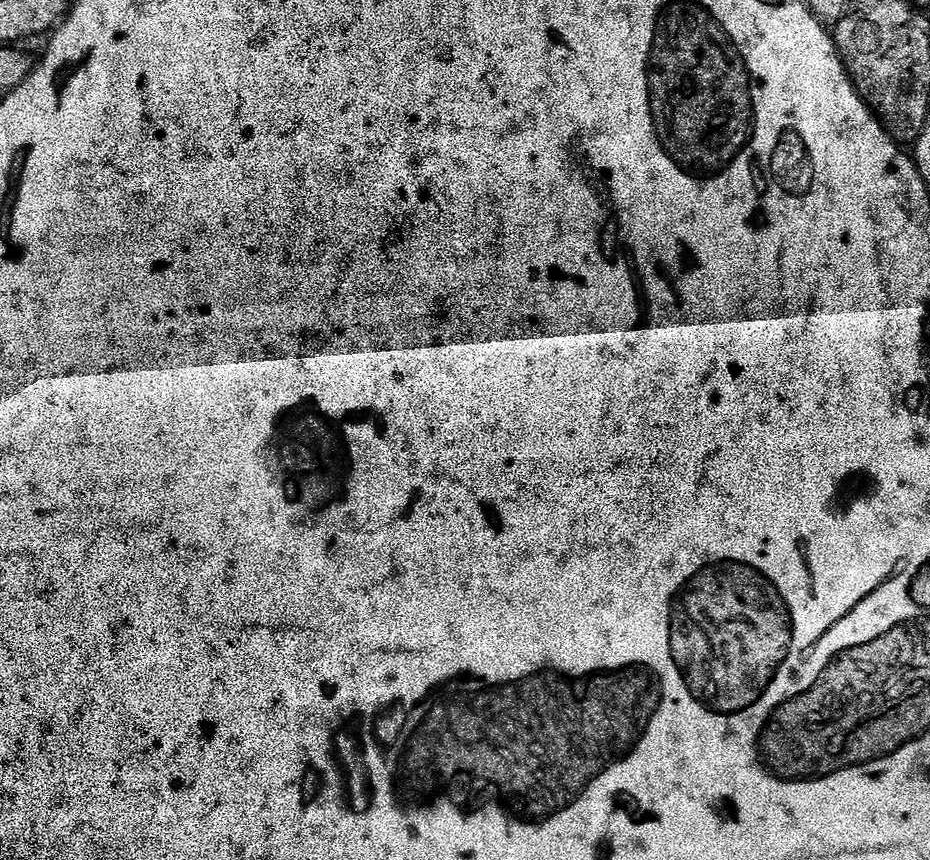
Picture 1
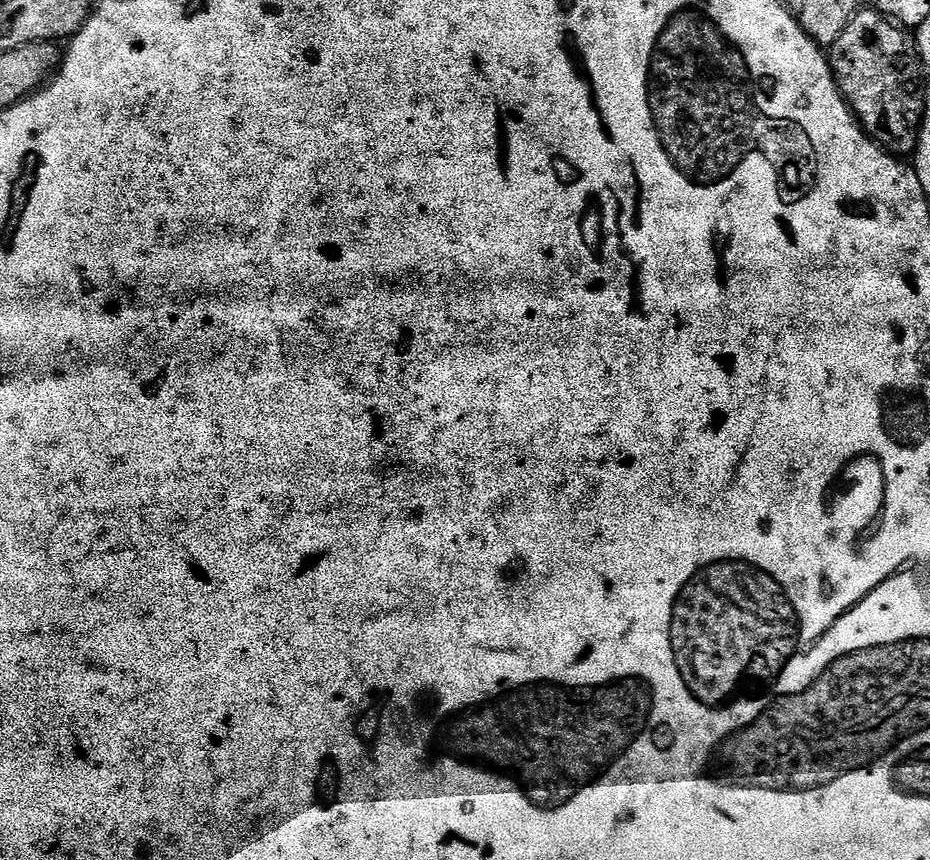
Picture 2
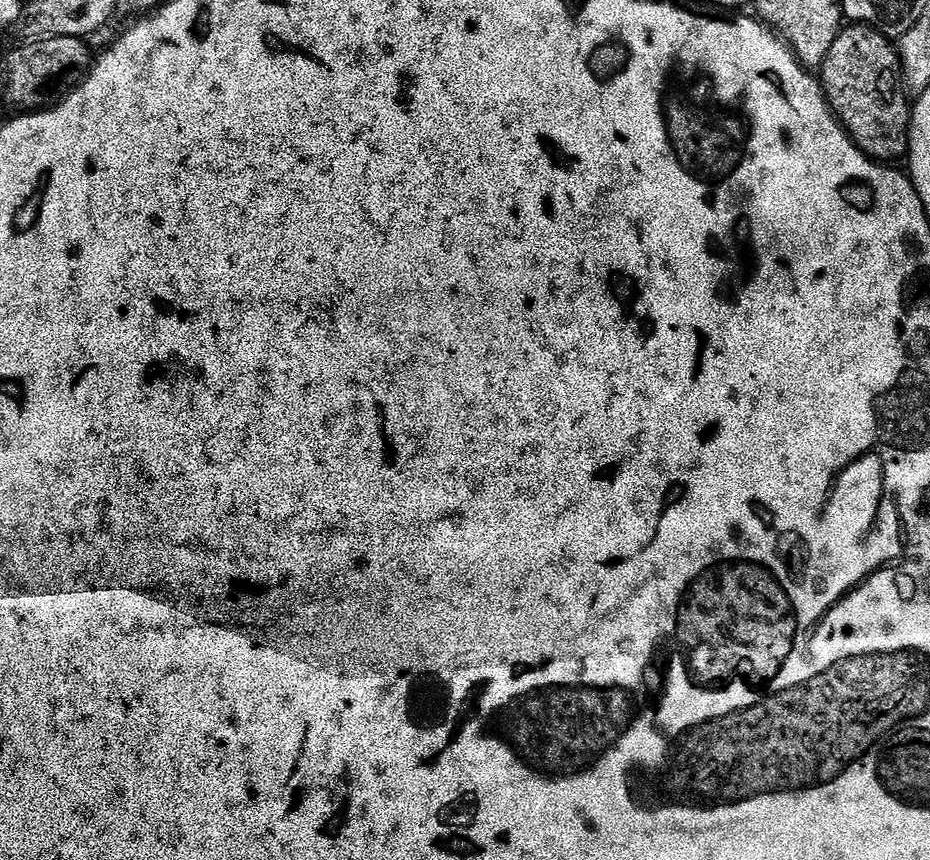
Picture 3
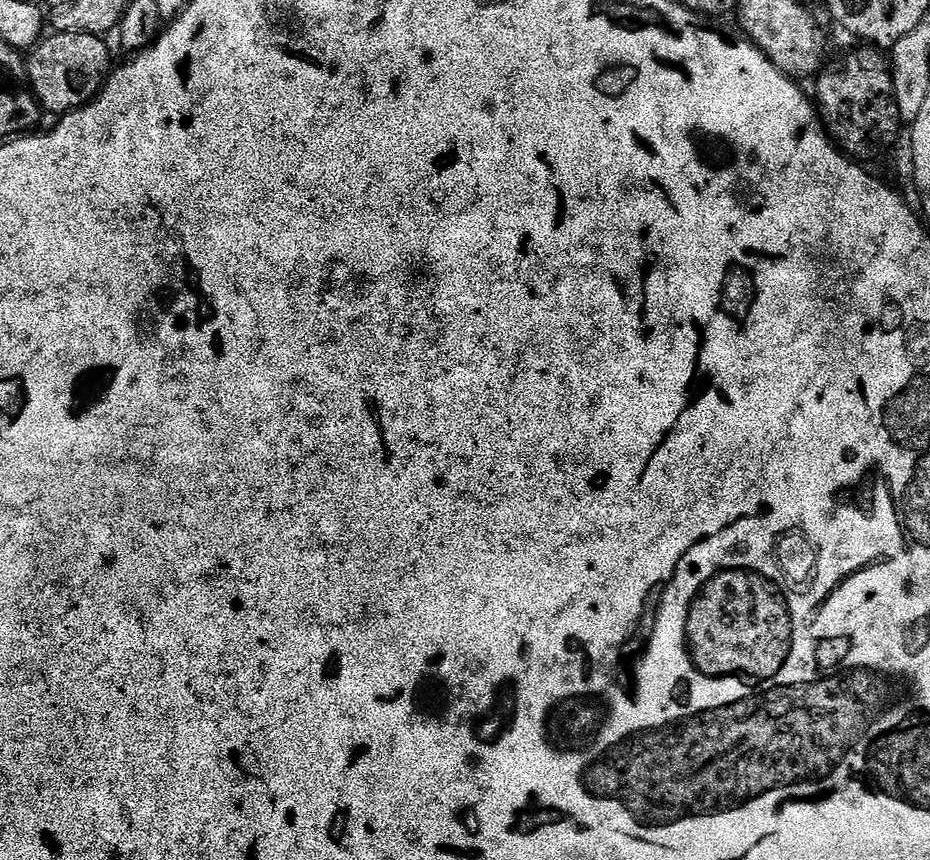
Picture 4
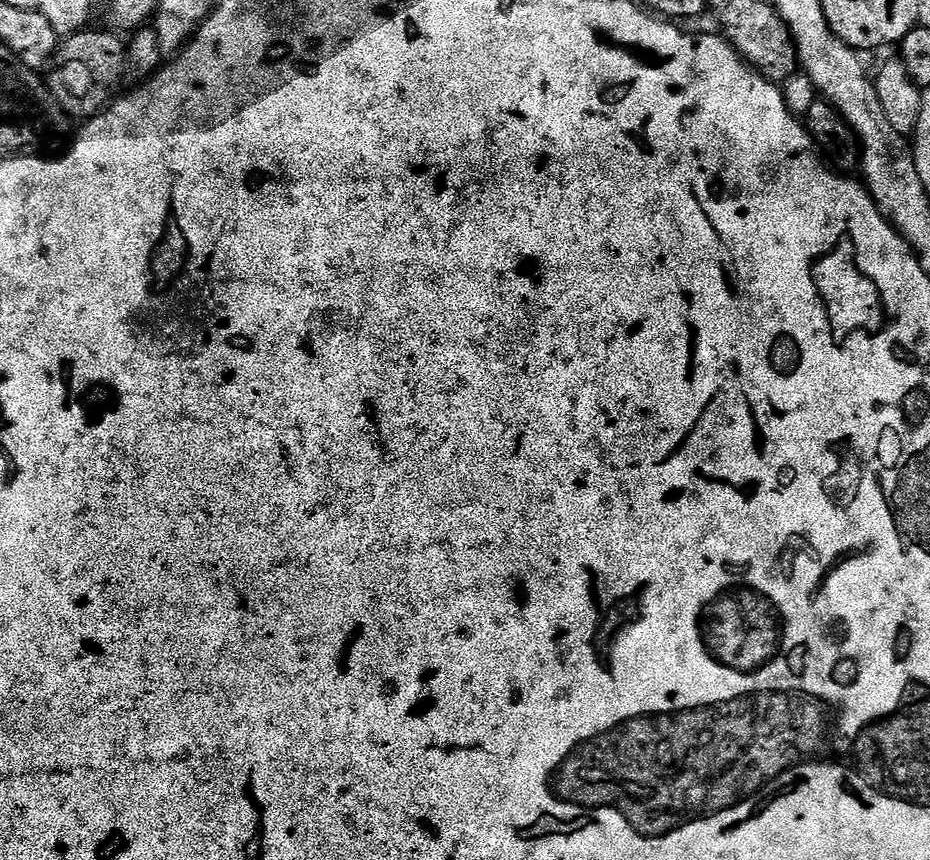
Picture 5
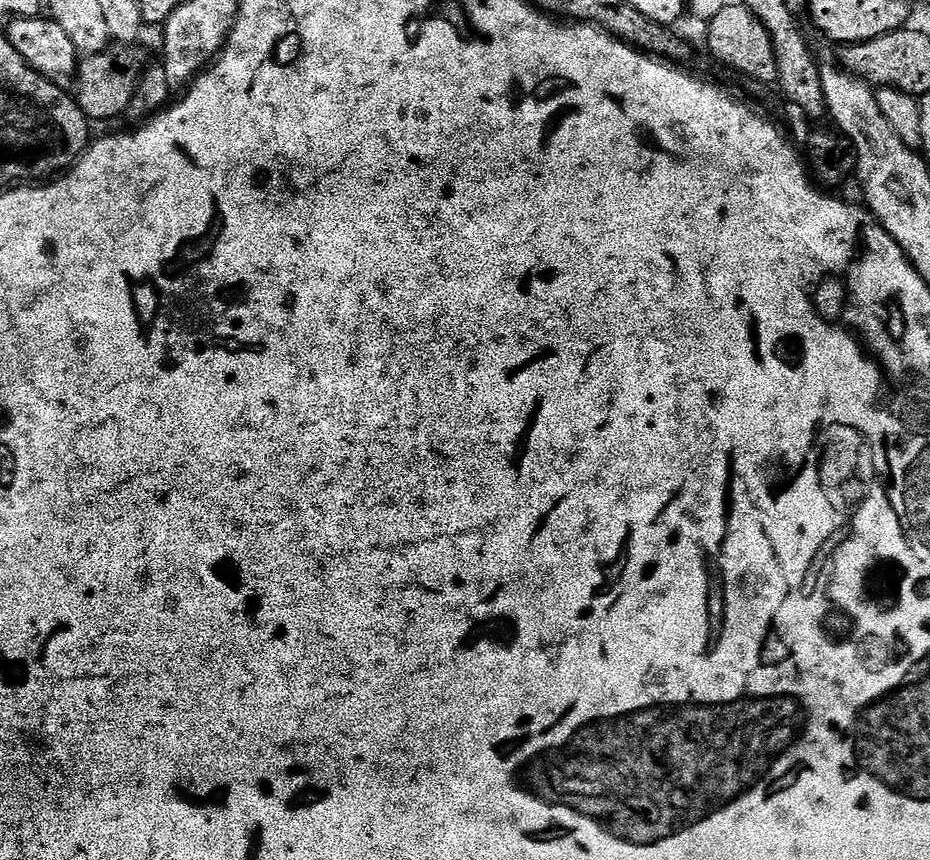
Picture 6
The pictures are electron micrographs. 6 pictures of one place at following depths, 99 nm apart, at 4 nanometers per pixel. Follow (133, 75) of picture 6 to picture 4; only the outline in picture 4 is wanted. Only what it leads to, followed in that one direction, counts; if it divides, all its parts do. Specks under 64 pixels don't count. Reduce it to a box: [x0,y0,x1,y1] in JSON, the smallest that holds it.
[27,32,113,113]

